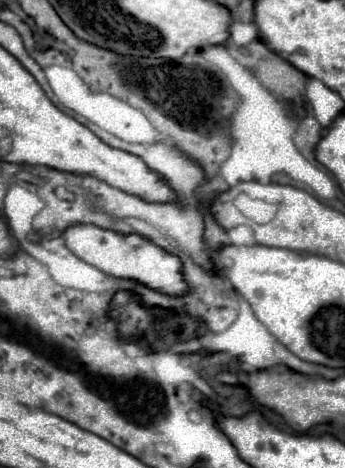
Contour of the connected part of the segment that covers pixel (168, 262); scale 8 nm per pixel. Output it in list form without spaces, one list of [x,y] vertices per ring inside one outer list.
[[[74,224],[74,226],[68,226],[60,236],[64,240],[64,246],[74,256],[78,256],[86,264],[92,264],[94,268],[98,268],[110,276],[136,280],[136,282],[140,282],[156,292],[168,294],[168,296],[188,294],[188,284],[182,276],[180,258],[138,234],[118,234],[114,230],[106,230],[106,228],[100,228],[94,224]]]

